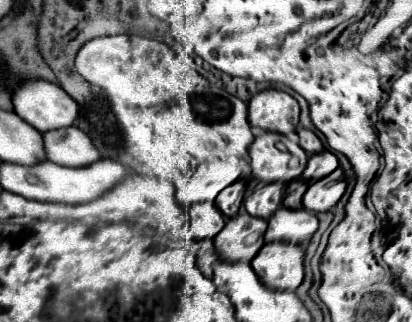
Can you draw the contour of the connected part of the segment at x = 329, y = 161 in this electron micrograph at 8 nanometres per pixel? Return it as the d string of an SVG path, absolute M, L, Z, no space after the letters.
M322 150L322 152L310 156L308 166L302 172L302 178L308 182L314 182L314 180L320 180L322 176L328 176L336 168L338 168L338 158L330 150Z

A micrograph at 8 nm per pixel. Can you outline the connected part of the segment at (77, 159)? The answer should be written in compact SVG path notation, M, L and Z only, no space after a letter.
M76 126L44 132L44 150L48 160L60 166L88 166L100 158L90 138Z

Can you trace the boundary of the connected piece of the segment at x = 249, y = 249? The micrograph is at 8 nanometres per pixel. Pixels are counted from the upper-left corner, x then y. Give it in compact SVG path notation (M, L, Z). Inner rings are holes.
M244 208L226 222L214 238L214 246L226 262L250 262L264 246L266 220L250 216Z

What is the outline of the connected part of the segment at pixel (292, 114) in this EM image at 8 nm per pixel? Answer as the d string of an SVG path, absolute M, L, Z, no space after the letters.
M262 90L252 96L248 104L248 118L252 126L262 130L292 134L298 126L298 100L282 90Z

